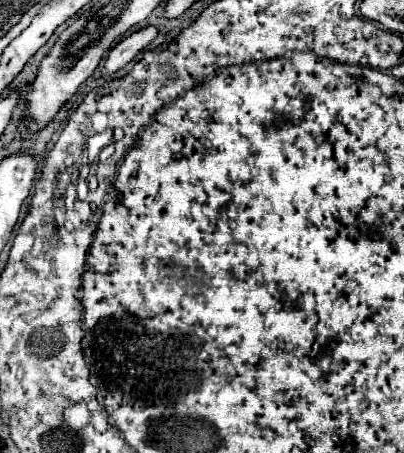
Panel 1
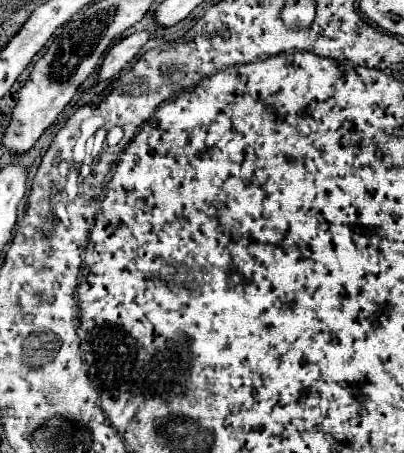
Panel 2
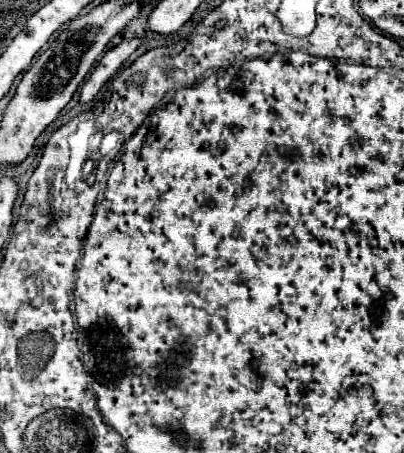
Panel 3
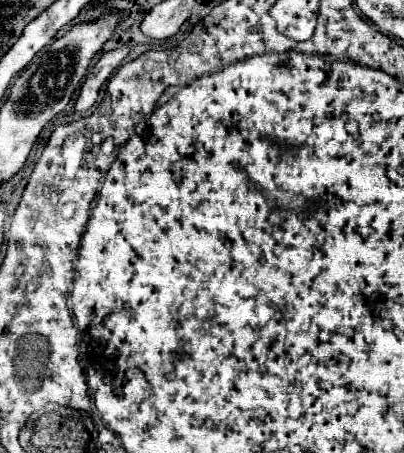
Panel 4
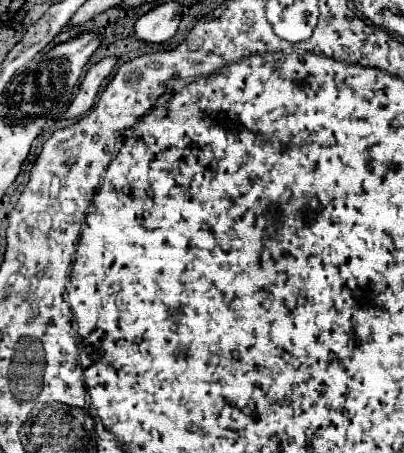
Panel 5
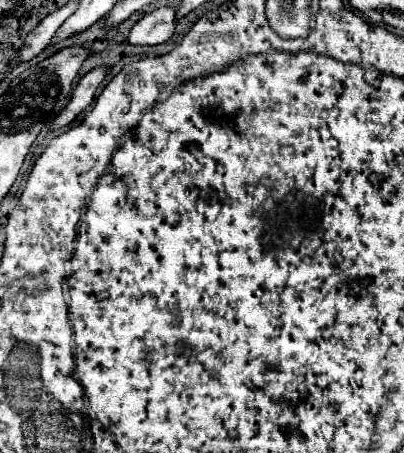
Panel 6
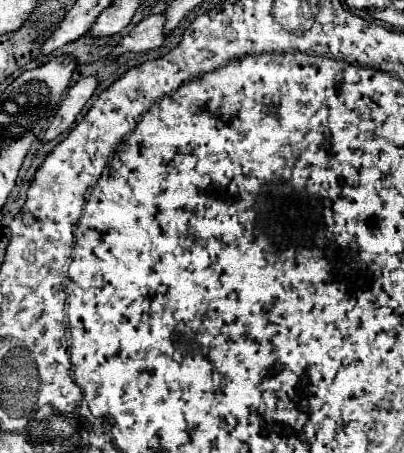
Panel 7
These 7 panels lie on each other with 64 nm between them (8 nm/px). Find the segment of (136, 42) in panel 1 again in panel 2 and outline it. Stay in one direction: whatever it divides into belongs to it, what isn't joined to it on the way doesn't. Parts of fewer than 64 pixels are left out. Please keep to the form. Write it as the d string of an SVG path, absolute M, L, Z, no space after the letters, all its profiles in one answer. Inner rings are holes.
M138 32L138 34L132 34L124 40L120 40L118 44L114 44L108 54L104 56L104 62L100 66L100 72L98 72L98 80L108 80L108 78L114 78L136 54L138 50L152 38L150 32Z

